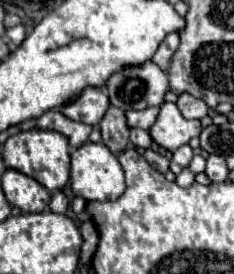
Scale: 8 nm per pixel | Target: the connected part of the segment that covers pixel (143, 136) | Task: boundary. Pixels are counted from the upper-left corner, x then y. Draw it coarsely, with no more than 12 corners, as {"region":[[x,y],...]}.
{"region":[[131,127],[133,145],[147,149],[151,135],[145,129]]}

